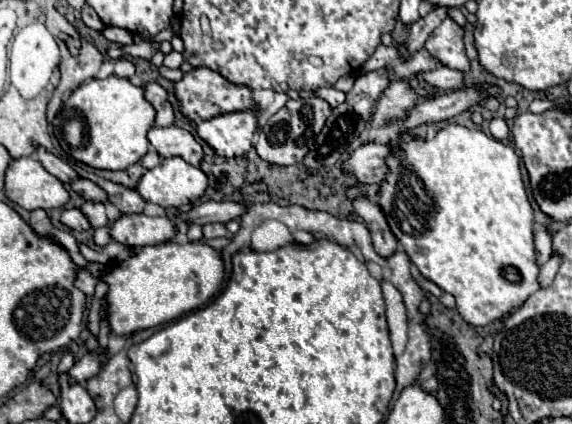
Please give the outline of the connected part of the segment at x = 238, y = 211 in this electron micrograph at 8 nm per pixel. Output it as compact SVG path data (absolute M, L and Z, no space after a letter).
M206 200L198 206L194 206L186 214L176 214L178 218L184 218L192 224L208 224L208 222L228 222L228 220L240 220L240 216L246 212L246 204L242 202L216 202L216 200Z

